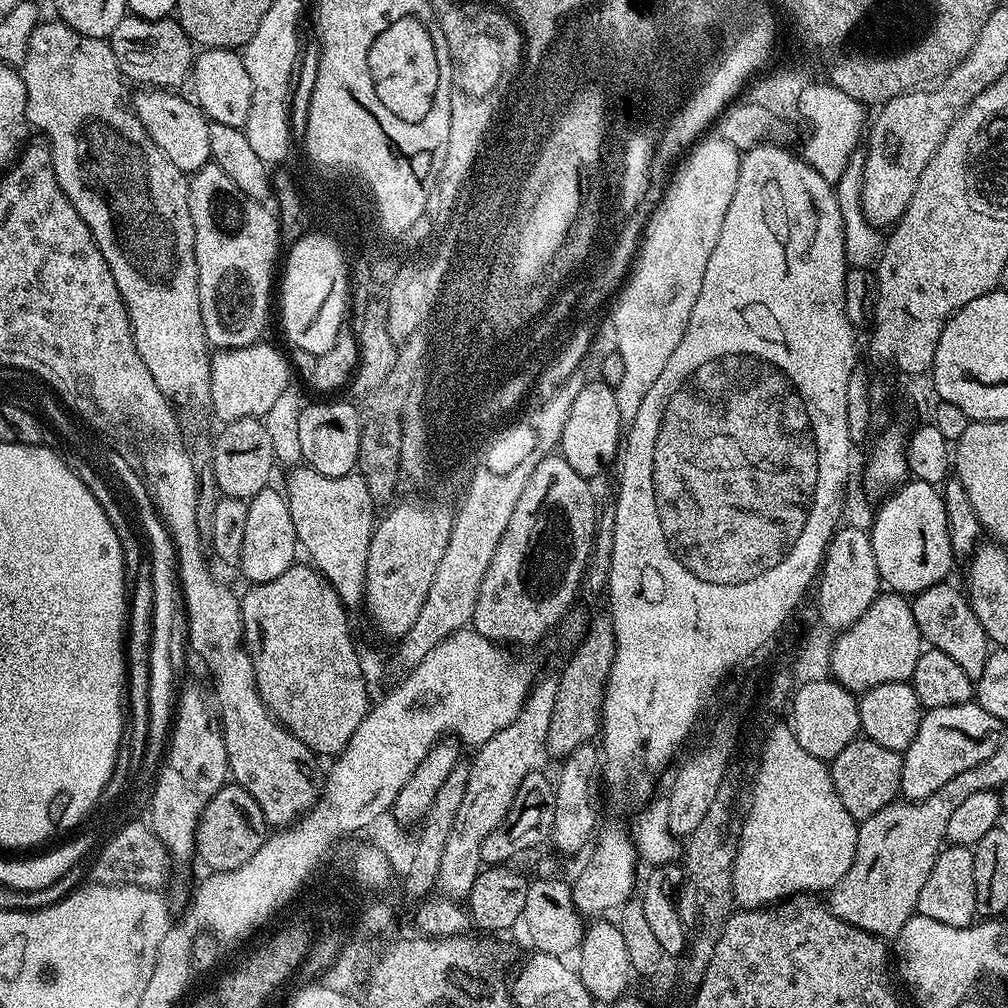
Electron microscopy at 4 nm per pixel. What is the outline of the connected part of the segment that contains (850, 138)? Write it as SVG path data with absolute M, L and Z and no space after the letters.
M817 80L814 87L805 89L802 99L805 123L807 127L810 126L802 158L812 169L817 170L818 174L822 174L828 184L834 186L841 180L846 166L853 159L853 151L859 140L861 143L868 120L865 105L844 90L839 90L828 80Z

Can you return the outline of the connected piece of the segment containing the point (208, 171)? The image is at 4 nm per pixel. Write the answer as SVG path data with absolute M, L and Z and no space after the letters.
M204 164L191 173L188 182L190 218L194 218L194 254L198 262L198 302L202 306L202 326L213 349L248 348L257 343L268 324L268 295L273 295L272 267L276 251L282 248L277 217L267 203L251 200L217 164Z

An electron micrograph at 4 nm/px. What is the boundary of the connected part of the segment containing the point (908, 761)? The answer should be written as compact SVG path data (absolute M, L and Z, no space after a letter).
M975 702L927 709L920 717L918 734L914 734L914 742L910 742L910 746L902 753L904 761L900 791L903 799L908 802L925 800L930 794L946 786L946 782L950 782L954 774L962 774L962 770L970 770L970 766L979 766L986 762L986 758L994 754L994 746L998 746L1001 731L1002 722L994 718L994 714L986 714L986 710L982 710L982 706Z

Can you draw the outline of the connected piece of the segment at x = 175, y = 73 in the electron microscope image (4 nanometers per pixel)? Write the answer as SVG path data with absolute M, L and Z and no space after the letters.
M126 14L122 22L114 26L110 43L120 63L120 71L131 83L133 80L134 83L140 84L136 86L147 86L152 90L176 90L183 80L185 83L189 79L194 59L194 45L192 39L185 34L182 26L175 19L147 20L141 16Z

